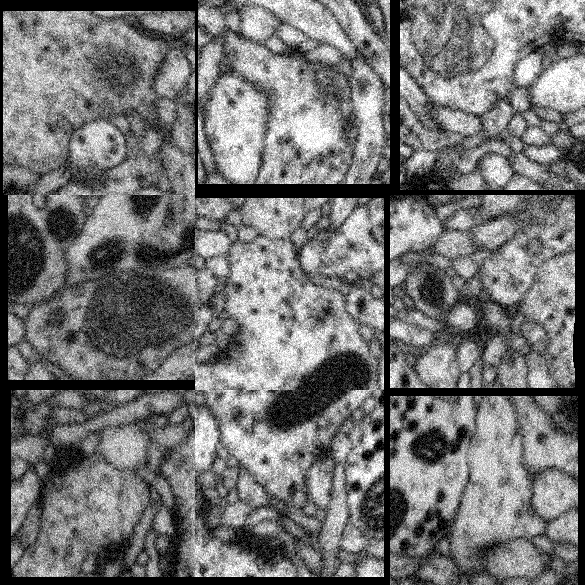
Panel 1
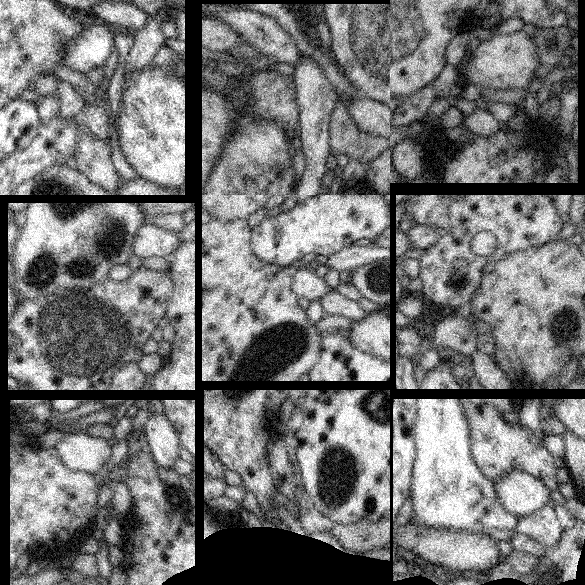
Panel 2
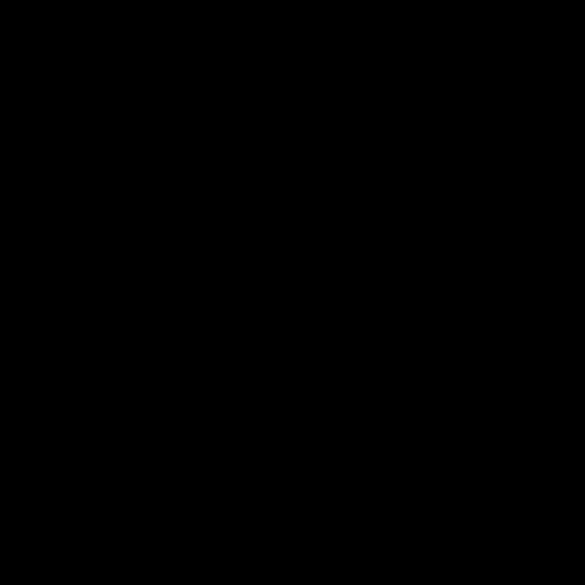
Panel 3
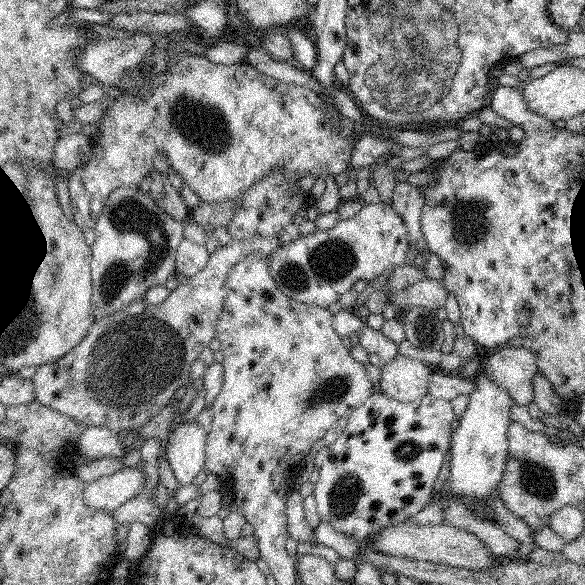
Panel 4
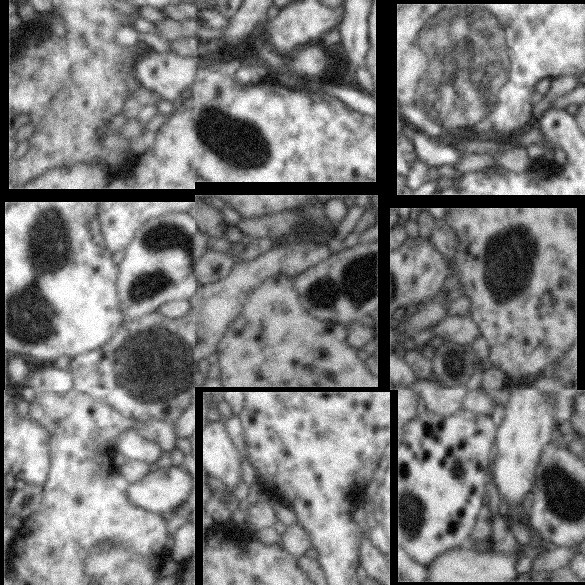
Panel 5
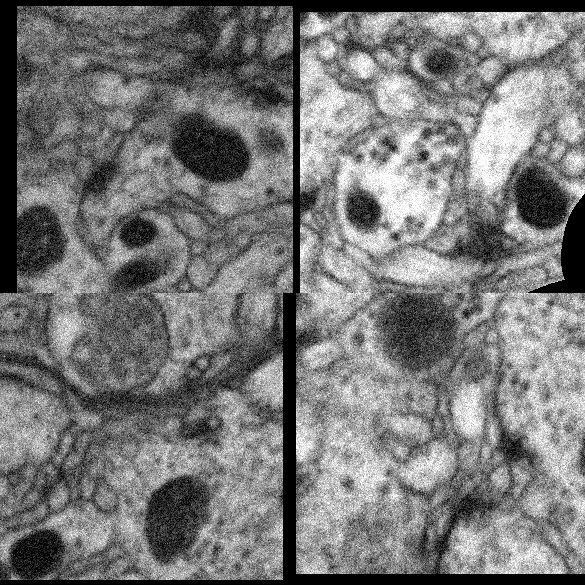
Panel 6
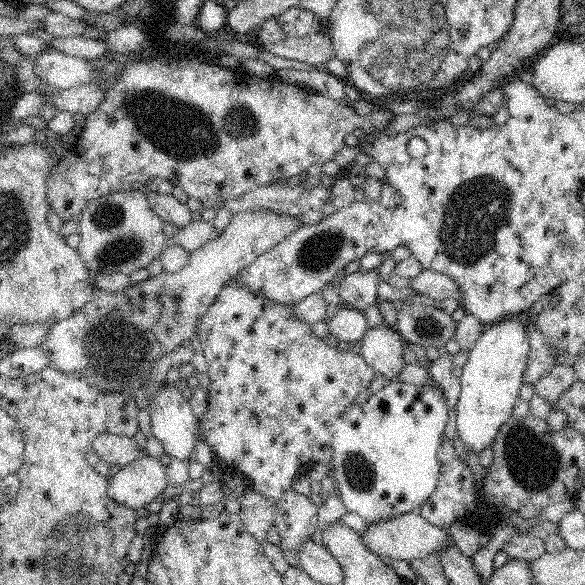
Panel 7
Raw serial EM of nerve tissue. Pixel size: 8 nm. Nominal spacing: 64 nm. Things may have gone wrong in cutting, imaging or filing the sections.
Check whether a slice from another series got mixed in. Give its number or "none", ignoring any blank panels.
none

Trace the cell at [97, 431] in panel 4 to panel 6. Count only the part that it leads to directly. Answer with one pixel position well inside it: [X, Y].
[409, 428]

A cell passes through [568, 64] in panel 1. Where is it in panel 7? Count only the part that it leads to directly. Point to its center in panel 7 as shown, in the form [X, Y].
[573, 70]

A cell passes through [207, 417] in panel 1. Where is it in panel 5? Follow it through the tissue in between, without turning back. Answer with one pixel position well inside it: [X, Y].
[215, 453]

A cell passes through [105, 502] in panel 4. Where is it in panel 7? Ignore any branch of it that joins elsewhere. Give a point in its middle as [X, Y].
[137, 485]

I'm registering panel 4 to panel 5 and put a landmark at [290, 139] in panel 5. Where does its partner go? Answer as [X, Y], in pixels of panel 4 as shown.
[260, 127]

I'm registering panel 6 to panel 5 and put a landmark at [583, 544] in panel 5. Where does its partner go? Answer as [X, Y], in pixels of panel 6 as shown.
[555, 246]

